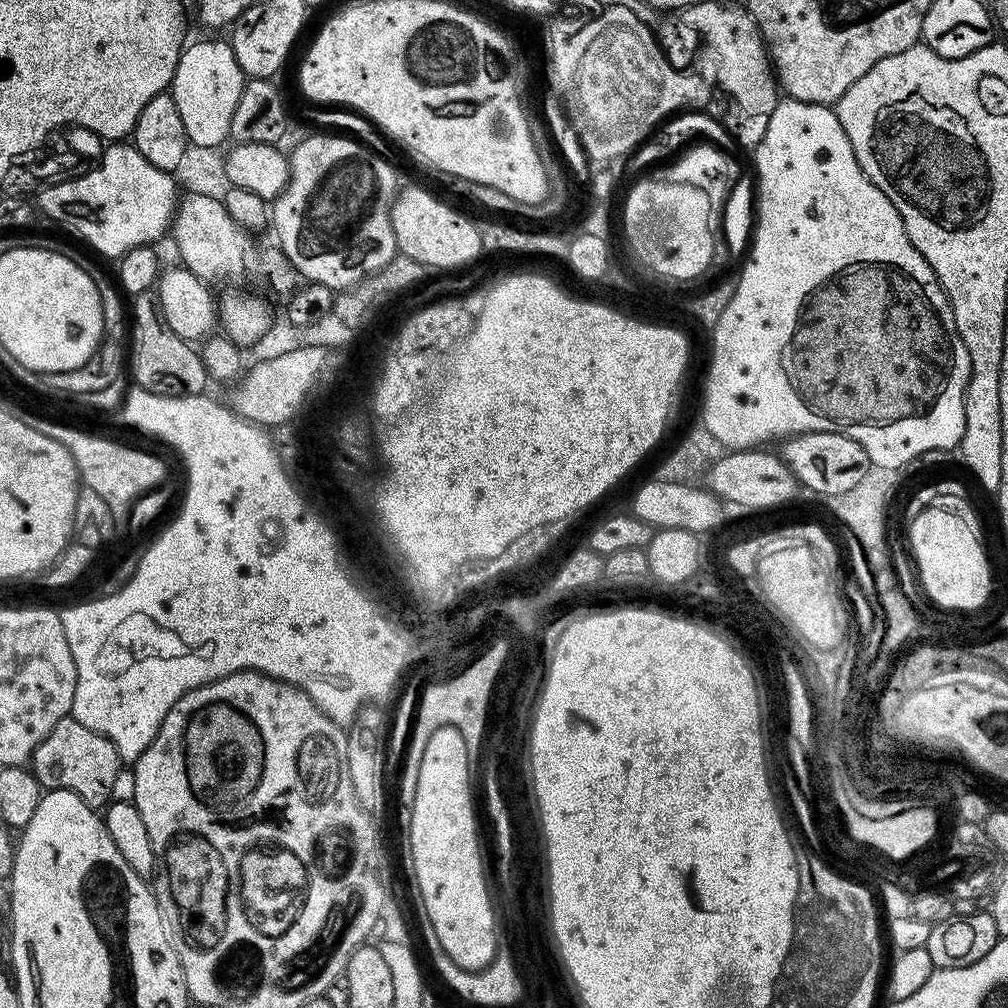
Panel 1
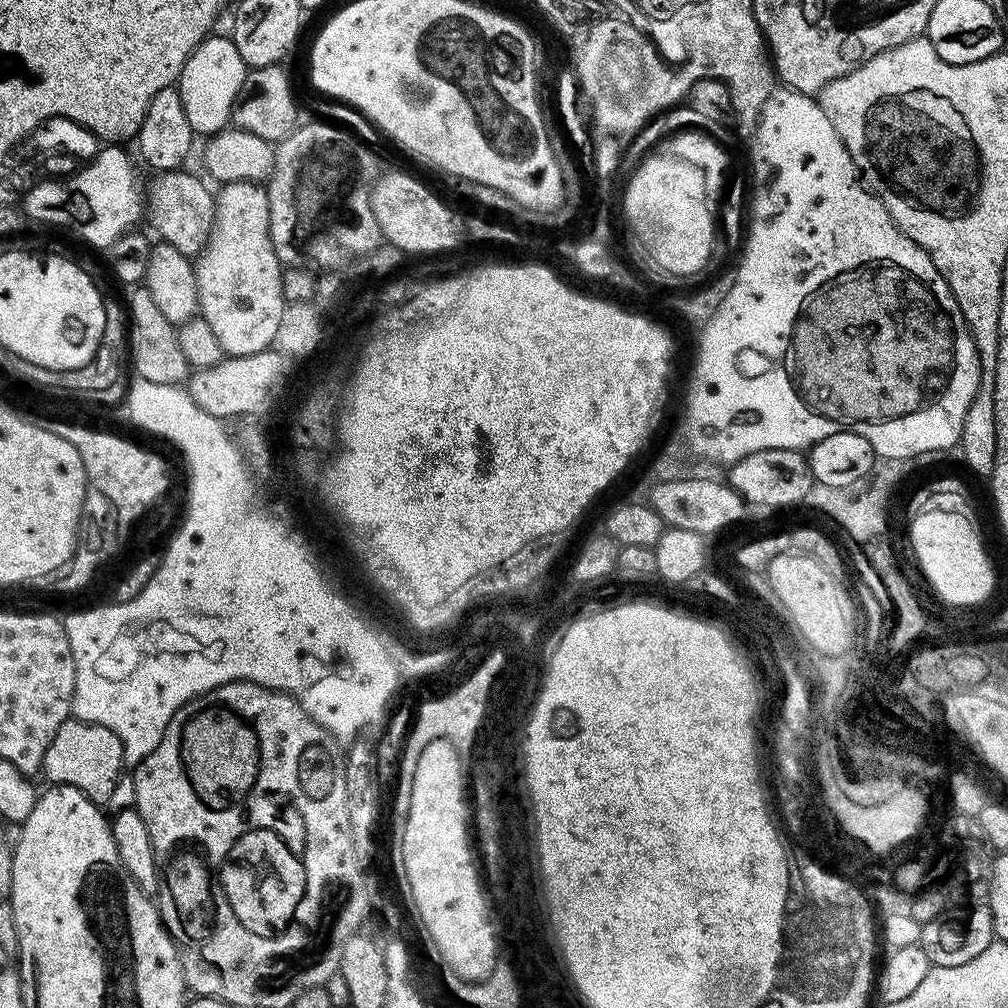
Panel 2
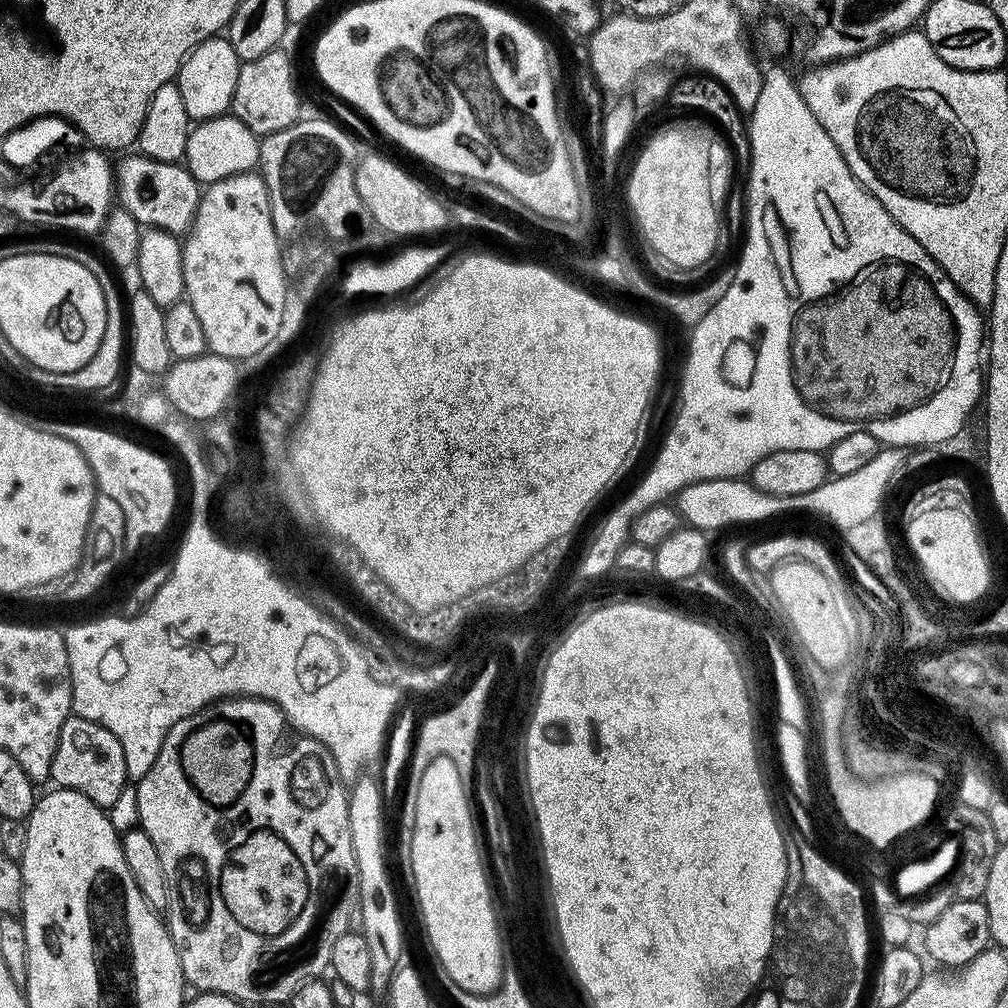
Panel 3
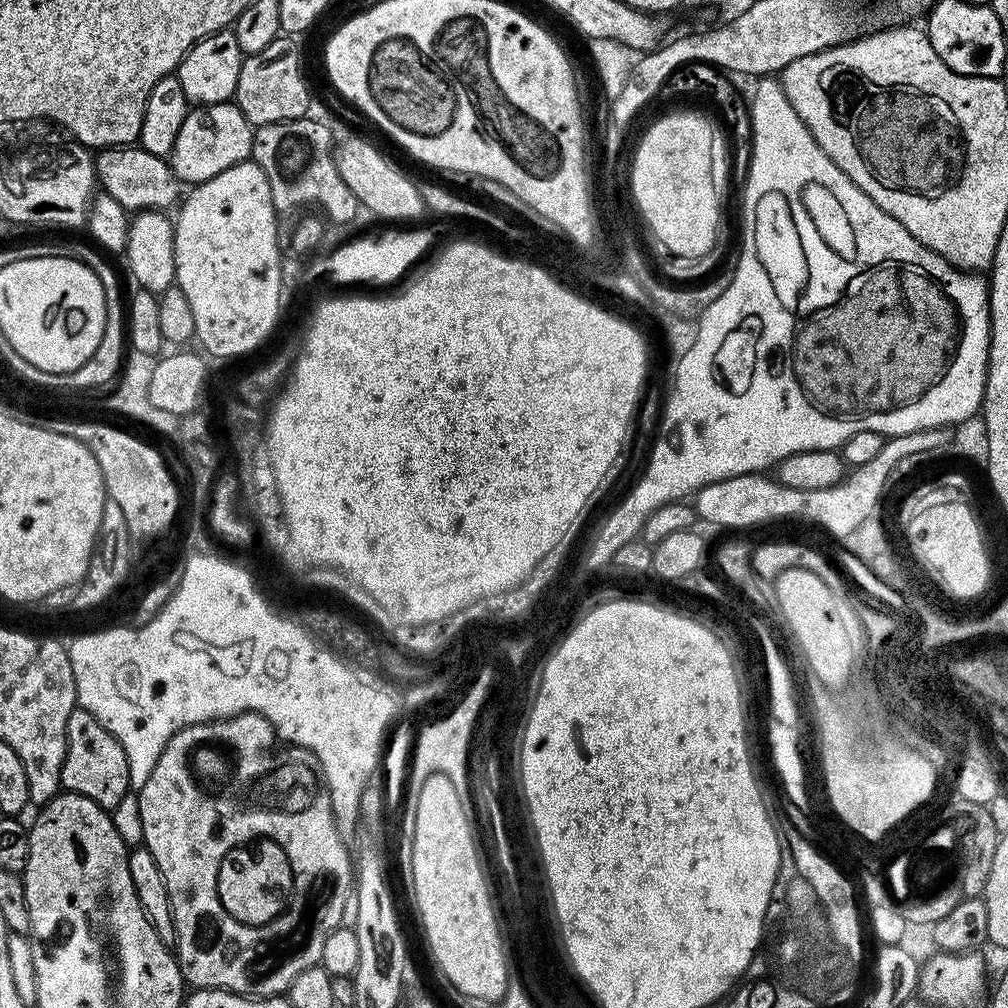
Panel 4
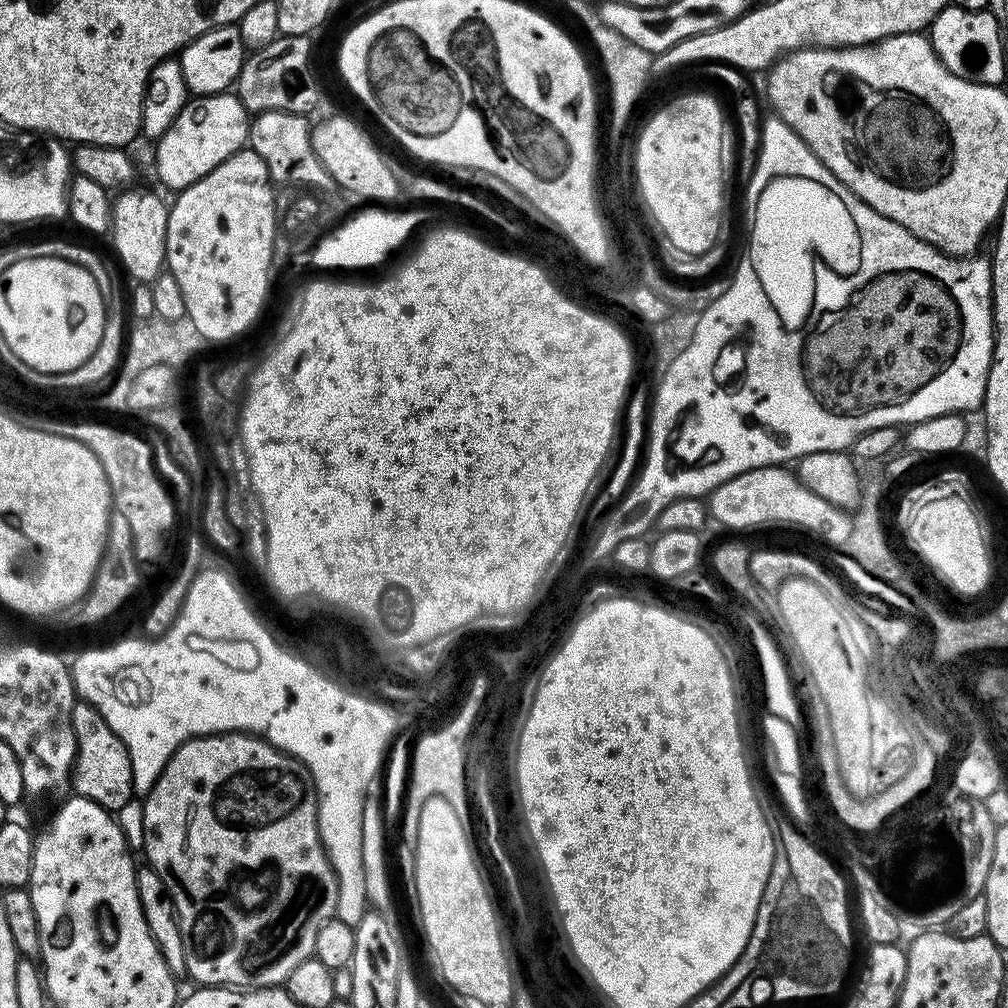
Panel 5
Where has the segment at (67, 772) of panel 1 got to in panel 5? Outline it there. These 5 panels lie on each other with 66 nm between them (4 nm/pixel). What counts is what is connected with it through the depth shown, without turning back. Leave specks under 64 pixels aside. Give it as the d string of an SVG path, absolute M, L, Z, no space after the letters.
M76 703L72 711L72 725L76 739L76 762L72 765L71 787L75 795L85 796L87 800L101 804L107 812L120 814L134 800L132 767L126 746L118 734L106 726L106 718L98 714L93 704Z

